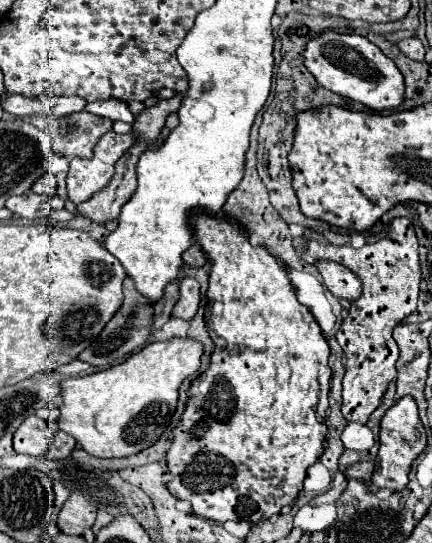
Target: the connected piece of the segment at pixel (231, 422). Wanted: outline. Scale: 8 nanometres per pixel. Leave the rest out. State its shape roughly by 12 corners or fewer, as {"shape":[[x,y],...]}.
{"shape":[[196,209],[208,371],[166,453],[260,523],[324,453],[332,369],[288,269]]}

